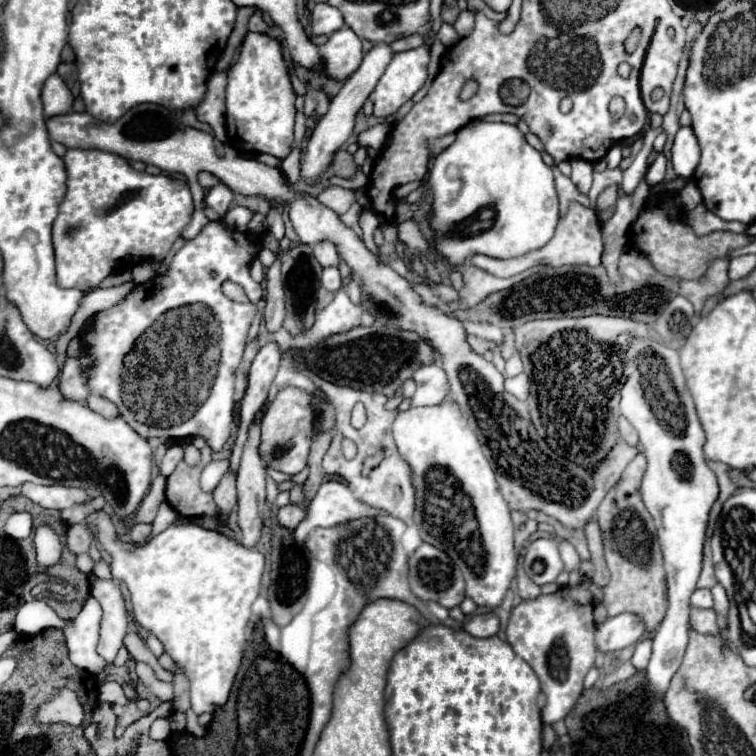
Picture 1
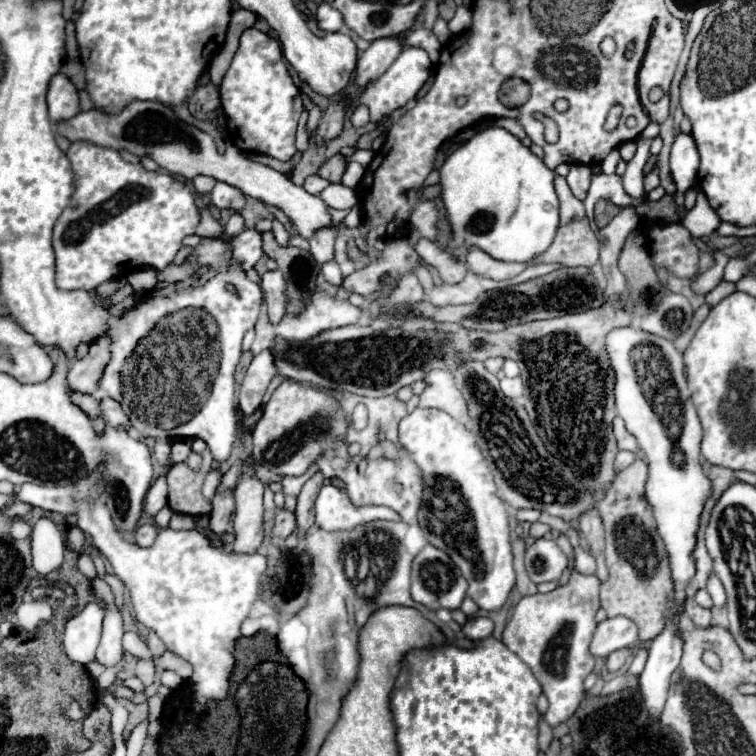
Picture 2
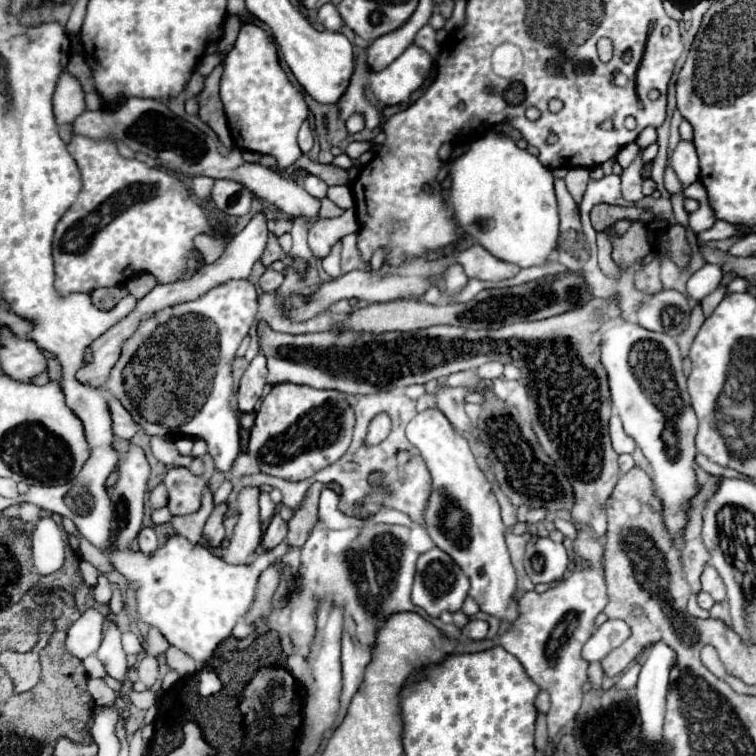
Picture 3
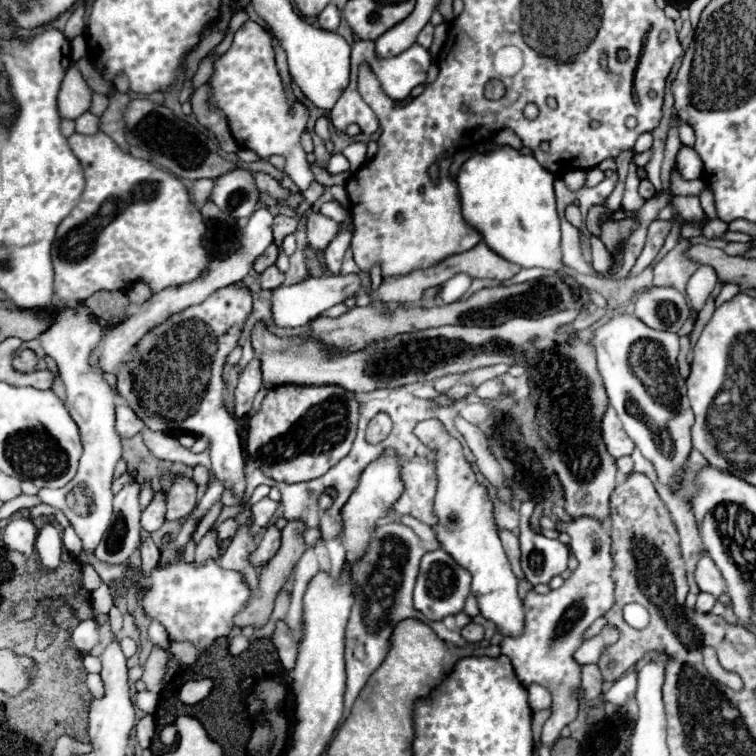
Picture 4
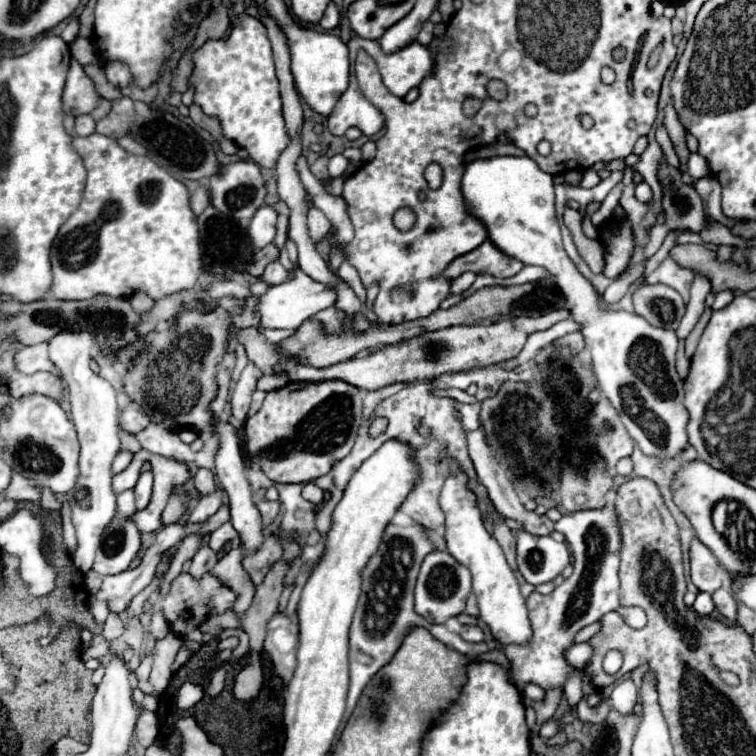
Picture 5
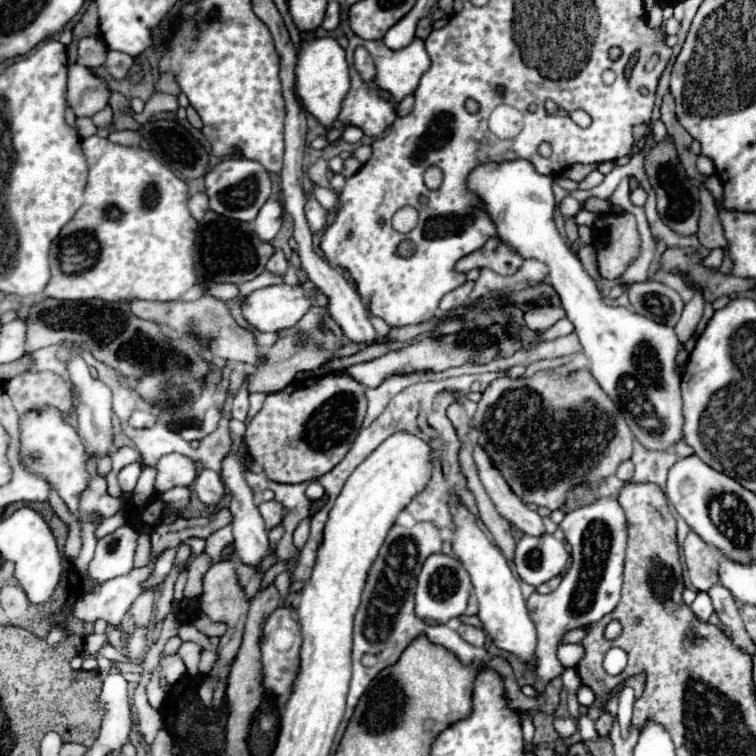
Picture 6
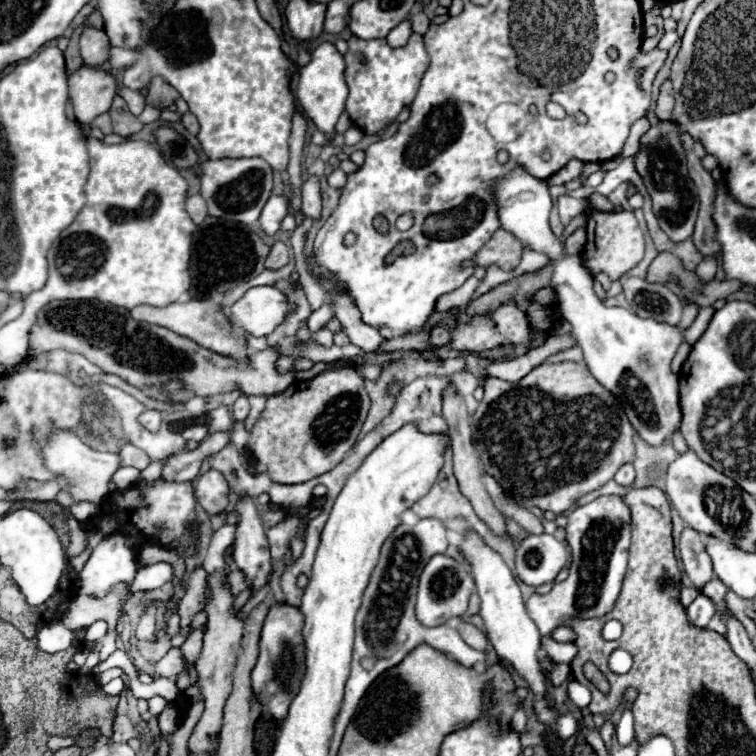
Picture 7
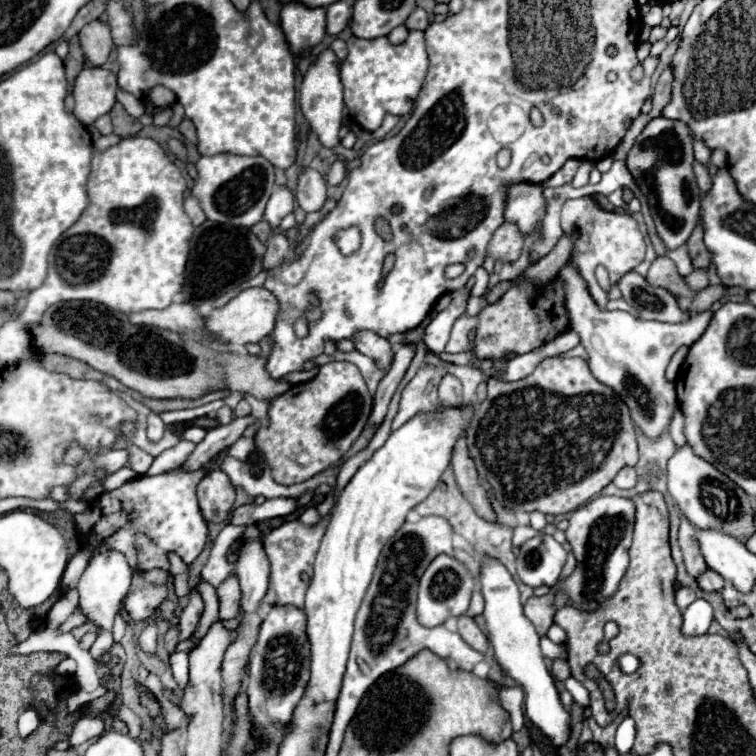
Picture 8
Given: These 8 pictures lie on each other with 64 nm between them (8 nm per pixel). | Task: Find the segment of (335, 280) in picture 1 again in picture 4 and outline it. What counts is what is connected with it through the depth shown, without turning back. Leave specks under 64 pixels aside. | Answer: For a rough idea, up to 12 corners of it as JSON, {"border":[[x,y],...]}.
{"border":[[350,232],[340,236],[324,252],[326,268],[340,272],[344,252],[352,238]]}

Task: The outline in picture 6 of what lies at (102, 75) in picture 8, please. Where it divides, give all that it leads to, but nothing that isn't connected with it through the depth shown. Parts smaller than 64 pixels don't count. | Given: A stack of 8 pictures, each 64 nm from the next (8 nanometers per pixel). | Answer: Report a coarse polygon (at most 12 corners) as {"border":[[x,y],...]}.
{"border":[[70,64],[66,102],[76,116],[108,104],[108,84]]}

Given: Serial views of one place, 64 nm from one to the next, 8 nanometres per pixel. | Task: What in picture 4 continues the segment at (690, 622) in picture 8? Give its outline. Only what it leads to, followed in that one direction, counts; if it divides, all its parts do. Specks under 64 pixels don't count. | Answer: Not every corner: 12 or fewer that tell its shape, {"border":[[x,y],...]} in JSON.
{"border":[[700,592],[696,610],[710,612],[716,598],[712,594]]}

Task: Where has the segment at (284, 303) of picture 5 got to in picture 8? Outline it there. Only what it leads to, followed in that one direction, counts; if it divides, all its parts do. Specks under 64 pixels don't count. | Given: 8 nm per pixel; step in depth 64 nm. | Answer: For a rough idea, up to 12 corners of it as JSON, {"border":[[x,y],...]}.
{"border":[[248,288],[208,311],[222,344],[260,342],[274,330],[278,298]]}

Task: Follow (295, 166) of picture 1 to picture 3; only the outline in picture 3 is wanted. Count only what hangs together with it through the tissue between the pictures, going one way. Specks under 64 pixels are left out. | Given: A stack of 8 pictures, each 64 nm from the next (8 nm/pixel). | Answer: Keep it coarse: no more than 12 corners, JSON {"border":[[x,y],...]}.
{"border":[[306,119],[298,133],[298,145],[308,153],[314,145],[314,136]]}

